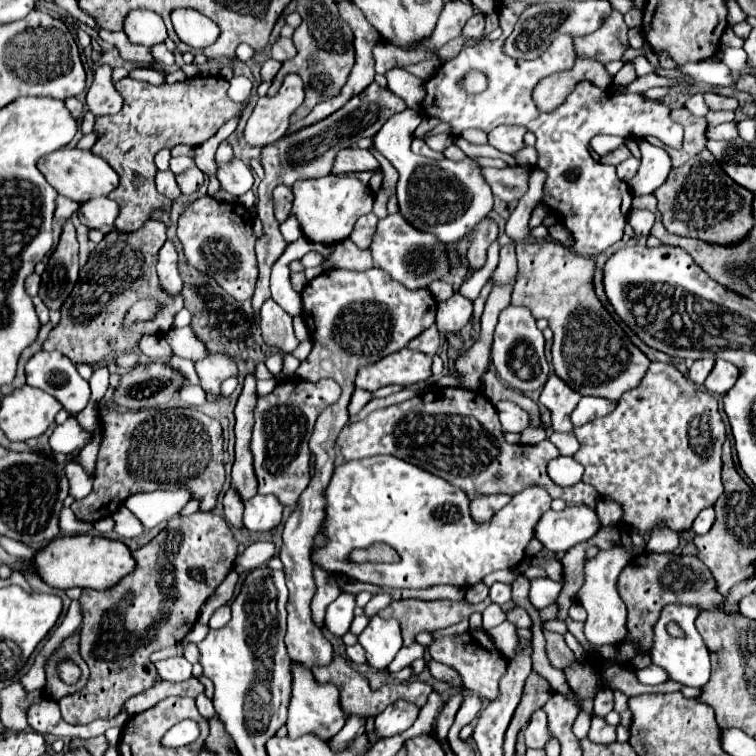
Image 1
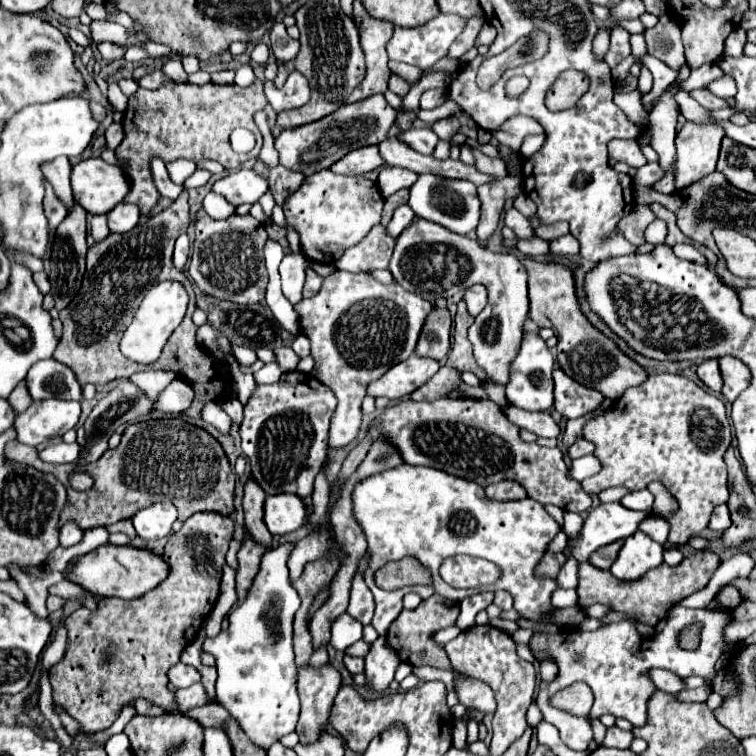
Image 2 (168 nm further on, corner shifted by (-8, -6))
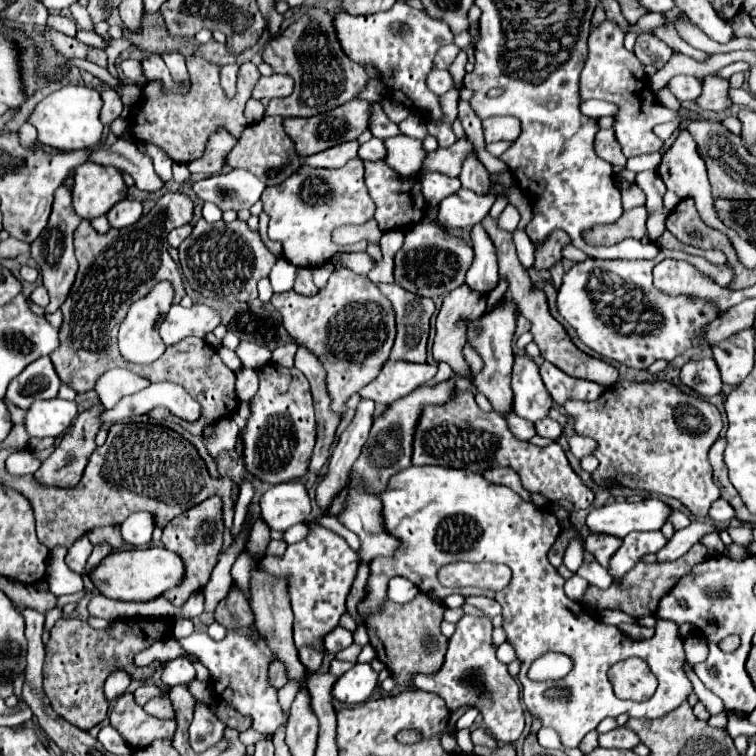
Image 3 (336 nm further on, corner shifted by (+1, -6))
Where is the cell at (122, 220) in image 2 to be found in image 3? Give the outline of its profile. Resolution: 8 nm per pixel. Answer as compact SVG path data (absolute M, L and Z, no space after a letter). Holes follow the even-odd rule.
M122 200L118 202L118 206L114 206L114 210L110 210L110 214L106 214L112 228L126 228L138 222L140 216L142 216L142 204L136 200Z

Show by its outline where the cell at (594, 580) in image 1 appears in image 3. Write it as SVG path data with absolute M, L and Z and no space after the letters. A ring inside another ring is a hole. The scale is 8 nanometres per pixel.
M410 466L406 470L400 470L388 480L388 488L380 494L382 500L382 520L384 520L384 530L398 540L398 548L390 556L378 556L370 562L370 578L364 588L364 598L358 602L358 614L362 622L368 620L368 616L376 614L378 610L384 608L386 602L386 592L388 592L388 582L394 576L402 576L410 580L422 594L444 600L450 594L462 594L462 596L478 596L478 588L444 588L436 572L442 564L450 560L486 560L486 562L500 562L506 564L512 570L512 580L506 588L494 592L486 590L480 592L488 598L494 598L502 604L502 614L504 614L504 632L508 636L508 642L514 646L518 660L522 662L520 668L520 682L522 682L522 698L530 714L540 716L542 726L548 726L560 734L560 742L568 748L576 748L584 734L596 728L596 724L606 718L606 716L620 716L628 714L630 718L658 718L660 714L666 714L674 706L678 706L682 700L686 700L688 692L692 690L692 684L688 682L688 676L684 672L684 638L680 634L680 628L672 620L658 618L658 626L652 638L646 640L632 640L630 636L622 634L616 626L608 626L604 622L598 622L596 618L590 618L580 604L572 604L570 598L564 594L564 578L556 572L556 568L548 562L546 554L550 546L556 542L560 534L560 522L556 520L554 514L546 512L544 508L538 508L530 502L524 502L518 494L512 490L506 490L504 486L494 486L486 482L482 476L470 472L470 470L454 470L454 468L442 468L442 466ZM546 652L564 652L574 660L572 672L558 680L558 682L534 682L528 678L528 668L532 662ZM630 656L638 656L646 660L650 666L650 672L658 680L658 688L654 696L646 702L626 702L614 696L610 692L610 680L608 680L608 668L614 662L626 660ZM550 686L566 686L572 692L572 700L560 702L560 700L546 700L544 690Z

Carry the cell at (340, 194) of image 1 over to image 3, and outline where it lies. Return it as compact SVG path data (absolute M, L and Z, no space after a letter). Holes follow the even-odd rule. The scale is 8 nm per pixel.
M362 160L348 162L344 168L312 168L302 164L286 182L270 186L262 192L264 212L270 216L268 236L284 246L282 256L294 266L322 266L340 250L366 250L368 242L356 242L352 246L340 248L332 242L330 234L342 224L364 224L374 216L374 202L364 184L364 164Z

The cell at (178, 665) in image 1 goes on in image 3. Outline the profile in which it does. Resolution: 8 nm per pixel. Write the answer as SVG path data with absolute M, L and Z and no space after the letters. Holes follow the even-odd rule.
M176 658L164 664L162 668L162 682L166 686L178 686L178 684L188 684L196 678L196 670L188 658Z

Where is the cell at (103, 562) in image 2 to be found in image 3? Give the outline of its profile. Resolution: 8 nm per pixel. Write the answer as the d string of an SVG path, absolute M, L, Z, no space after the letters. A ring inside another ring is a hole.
M166 548L122 550L108 554L88 576L92 578L96 590L106 598L146 602L174 588L182 580L182 560L178 560L178 556Z

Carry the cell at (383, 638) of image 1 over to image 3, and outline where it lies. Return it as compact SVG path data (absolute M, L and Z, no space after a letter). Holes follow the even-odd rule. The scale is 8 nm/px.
M356 662L344 676L338 678L332 694L344 704L362 704L374 692L376 680L378 674L368 662Z

